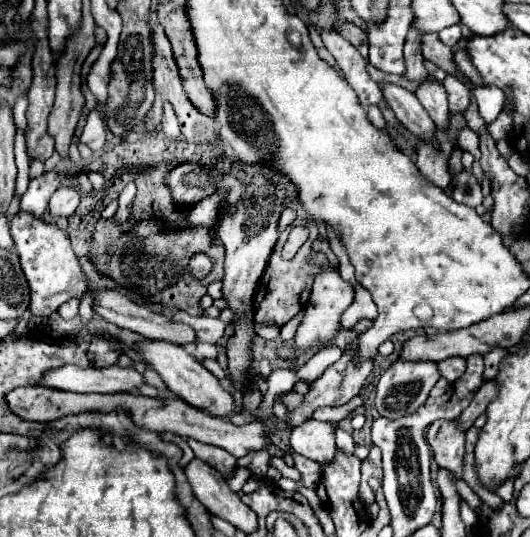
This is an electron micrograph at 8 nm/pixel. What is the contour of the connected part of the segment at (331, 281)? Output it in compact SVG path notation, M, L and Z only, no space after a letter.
M333 266L323 268L315 276L315 282L313 282L313 288L311 288L311 296L309 296L307 304L303 306L303 310L301 310L303 320L297 326L297 332L295 332L295 338L293 338L293 346L297 350L305 352L305 350L311 350L311 348L317 348L317 346L331 344L331 340L337 336L337 332L341 328L341 314L347 310L347 306L351 302L353 302L353 286L339 276L337 268L333 268Z

